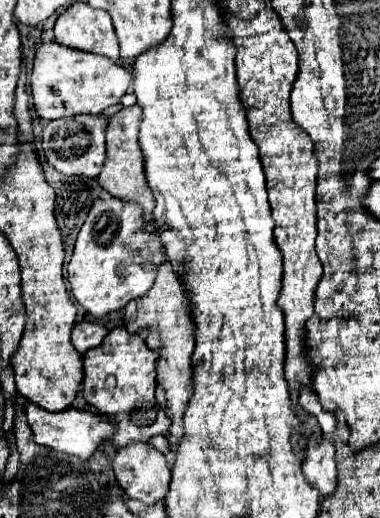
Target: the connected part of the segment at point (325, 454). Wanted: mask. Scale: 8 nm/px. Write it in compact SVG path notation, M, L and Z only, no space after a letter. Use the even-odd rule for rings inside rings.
M325 436L311 438L307 444L307 460L303 464L305 478L319 488L323 496L331 494L337 486L337 470L335 470L335 448L333 442Z

